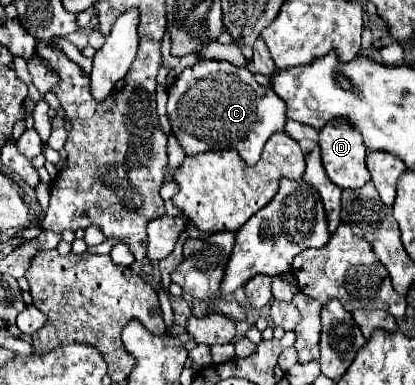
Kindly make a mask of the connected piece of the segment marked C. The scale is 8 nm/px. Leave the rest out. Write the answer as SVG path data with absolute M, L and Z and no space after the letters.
M217 59L199 61L197 65L185 69L177 77L173 87L169 87L167 93L169 93L167 115L171 121L171 129L187 155L197 155L211 149L235 149L239 151L241 159L247 165L255 165L259 161L259 155L267 139L273 133L283 131L287 121L283 99L279 99L269 87L263 87L261 83L257 83L251 71L247 71L245 67L235 67L229 61L217 61Z

